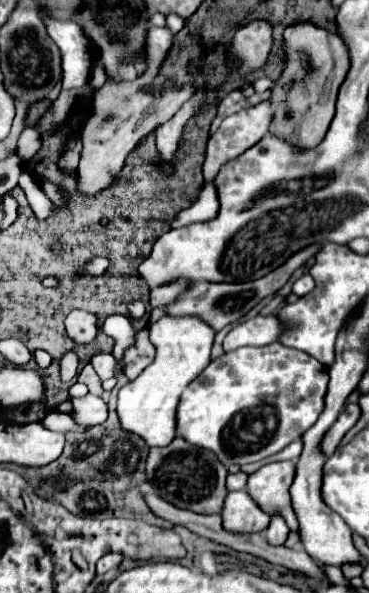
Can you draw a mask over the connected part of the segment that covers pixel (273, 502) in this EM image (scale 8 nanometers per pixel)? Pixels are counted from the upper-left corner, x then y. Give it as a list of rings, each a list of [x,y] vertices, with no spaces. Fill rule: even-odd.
[[[268,463],[256,473],[248,475],[246,491],[268,515],[280,515],[290,531],[298,531],[296,513],[290,501],[290,485],[294,481],[294,463]]]

